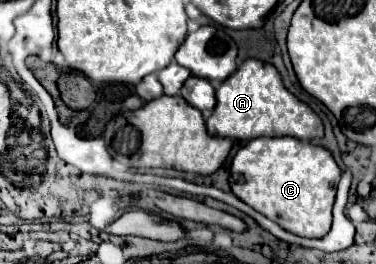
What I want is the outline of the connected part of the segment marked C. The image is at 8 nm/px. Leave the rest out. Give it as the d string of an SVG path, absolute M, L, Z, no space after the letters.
M255 138L233 156L229 186L239 200L251 204L251 208L263 212L263 216L275 220L291 234L299 234L303 238L323 238L331 228L331 208L339 176L341 170L335 164L331 152L321 146L313 146L297 138Z

